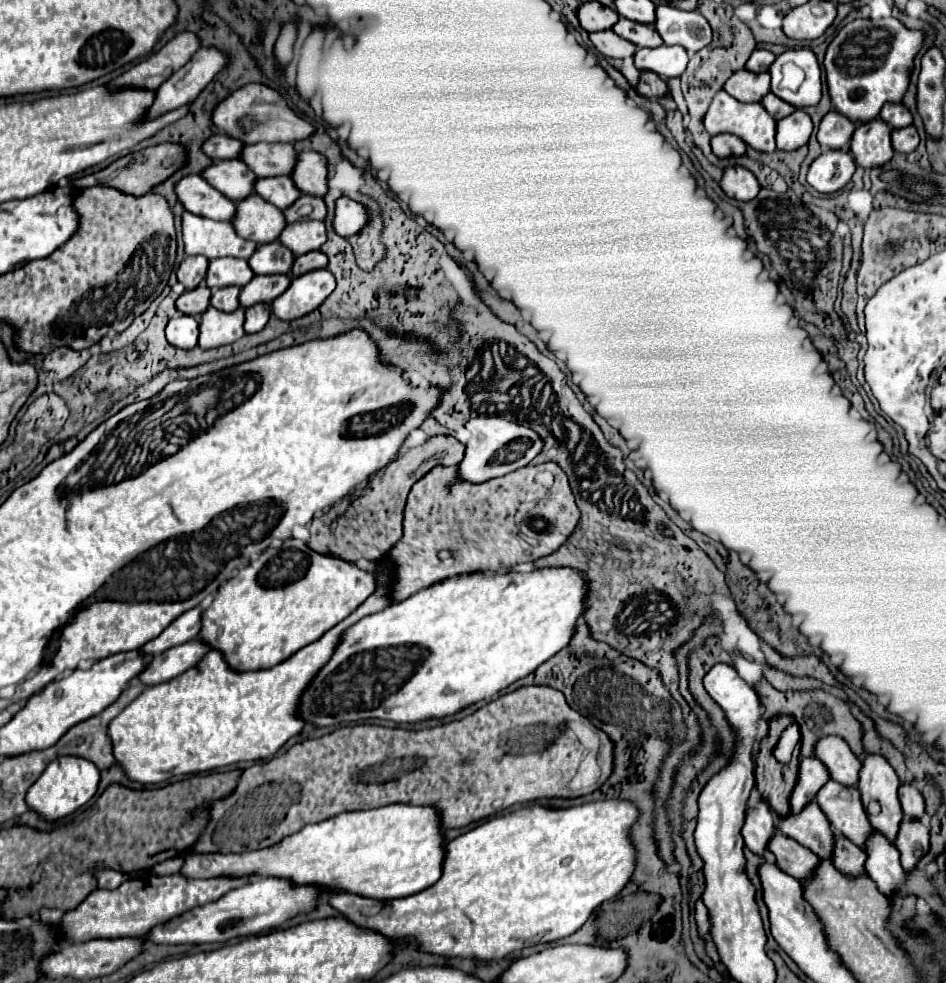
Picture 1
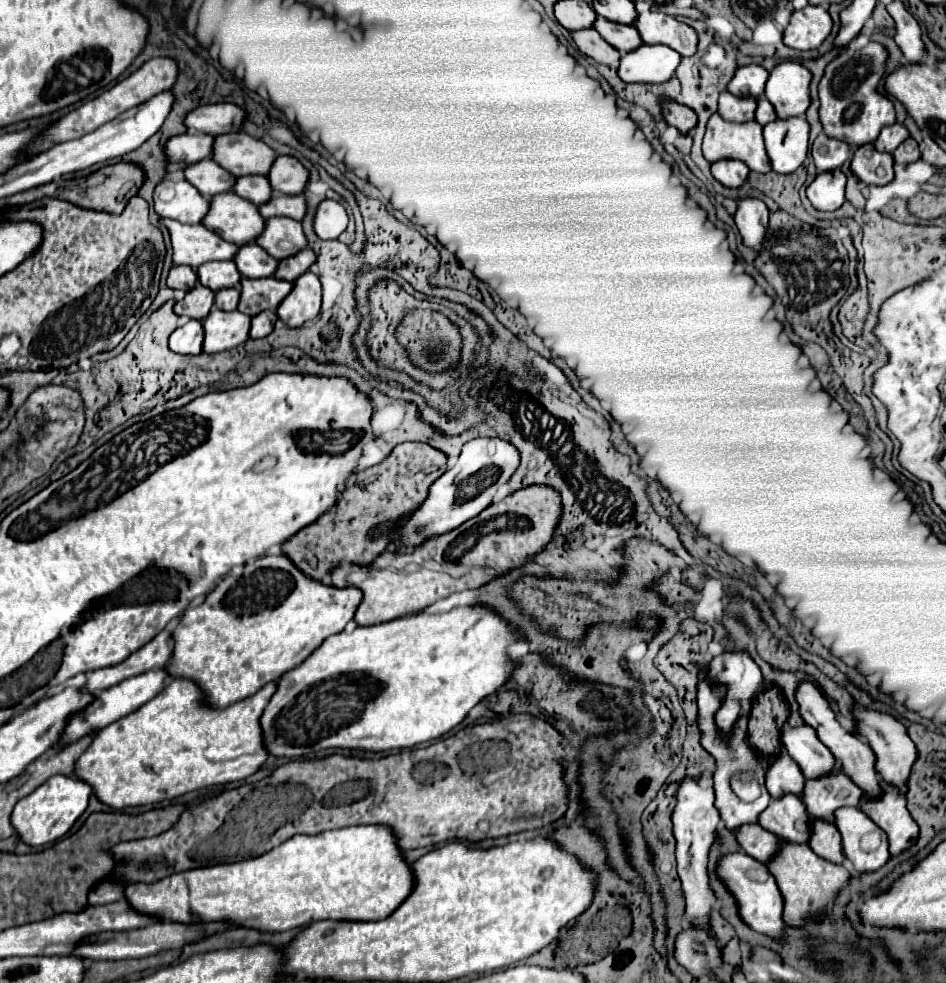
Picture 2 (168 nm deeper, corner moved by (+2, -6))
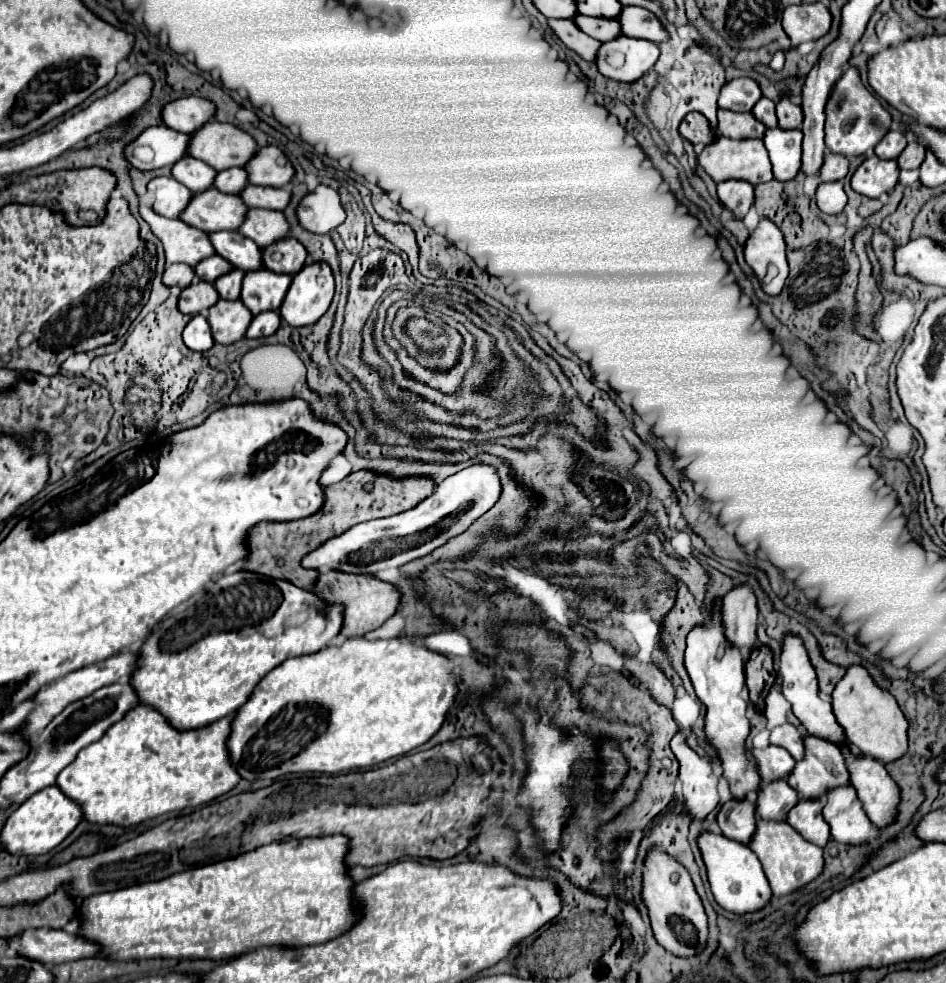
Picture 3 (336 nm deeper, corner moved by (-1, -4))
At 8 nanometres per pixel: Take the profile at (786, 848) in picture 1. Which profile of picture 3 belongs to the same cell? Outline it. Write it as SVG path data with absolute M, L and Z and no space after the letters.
M728 800L718 814L718 824L724 836L736 840L740 844L748 844L756 832L756 816L754 804L750 800Z

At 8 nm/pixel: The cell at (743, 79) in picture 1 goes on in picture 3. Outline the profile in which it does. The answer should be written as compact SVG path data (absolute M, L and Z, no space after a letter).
M718 110L718 132L730 138L764 138L766 126L752 112Z

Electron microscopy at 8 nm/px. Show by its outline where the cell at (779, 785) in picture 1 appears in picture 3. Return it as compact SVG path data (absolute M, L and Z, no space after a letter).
M762 646L756 652L752 652L750 660L746 662L746 686L750 692L750 702L754 704L756 712L764 712L766 696L776 682L776 670L772 652Z

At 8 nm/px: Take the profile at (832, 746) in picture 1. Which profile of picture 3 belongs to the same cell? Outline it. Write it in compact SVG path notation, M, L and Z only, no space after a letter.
M782 724L776 726L770 734L770 742L774 746L782 746L786 748L794 760L802 760L804 758L804 736L800 734L800 730L794 724Z

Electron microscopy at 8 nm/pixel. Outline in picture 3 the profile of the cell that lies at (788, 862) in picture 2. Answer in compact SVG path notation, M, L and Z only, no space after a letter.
M758 818L756 826L758 826L756 836L752 836L752 844L748 846L760 858L766 878L776 898L796 892L798 888L816 880L824 872L822 848L818 848L816 844L808 844L808 840L804 840L788 822L768 822L768 820Z

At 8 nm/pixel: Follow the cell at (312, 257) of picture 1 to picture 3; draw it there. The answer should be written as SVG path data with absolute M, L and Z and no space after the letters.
M280 240L280 244L272 244L272 248L264 248L264 268L278 274L298 274L306 264L308 250L296 240Z

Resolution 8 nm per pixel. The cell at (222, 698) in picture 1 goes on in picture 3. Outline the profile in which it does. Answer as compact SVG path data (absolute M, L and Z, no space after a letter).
M140 704L132 708L120 722L108 728L108 732L94 744L86 746L72 764L58 774L56 784L64 794L76 800L82 810L84 818L98 824L118 824L118 826L134 826L144 820L156 818L166 812L184 810L188 806L200 806L230 792L238 782L240 774L232 764L228 752L228 738L232 732L232 722L236 712L216 720L204 728L196 730L176 730L154 706Z

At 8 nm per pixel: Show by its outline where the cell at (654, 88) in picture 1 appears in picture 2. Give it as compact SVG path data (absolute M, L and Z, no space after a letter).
M663 102L663 116L665 116L667 124L675 126L681 134L689 134L697 126L695 112L677 102Z

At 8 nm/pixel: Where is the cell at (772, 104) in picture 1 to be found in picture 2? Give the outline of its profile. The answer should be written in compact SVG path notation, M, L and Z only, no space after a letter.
M761 96L761 98L757 100L757 112L755 112L755 118L757 118L757 122L759 122L761 126L765 126L765 124L769 124L769 122L773 122L773 120L777 118L773 106L767 102L765 96Z

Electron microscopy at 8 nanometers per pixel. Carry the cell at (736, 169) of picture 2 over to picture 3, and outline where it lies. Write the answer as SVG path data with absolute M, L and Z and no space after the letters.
M724 180L718 184L718 198L736 218L744 218L754 204L754 186L746 180Z

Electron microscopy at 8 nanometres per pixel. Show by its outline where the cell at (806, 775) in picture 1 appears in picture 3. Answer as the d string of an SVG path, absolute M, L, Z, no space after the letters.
M768 746L764 750L752 750L758 764L758 772L764 784L774 780L786 780L796 766L796 760L780 746Z

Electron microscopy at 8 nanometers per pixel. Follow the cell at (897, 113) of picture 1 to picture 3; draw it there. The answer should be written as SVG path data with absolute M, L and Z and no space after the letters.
M890 130L882 142L876 146L876 156L884 158L884 160L896 160L900 156L900 152L906 148L906 136L900 130Z

